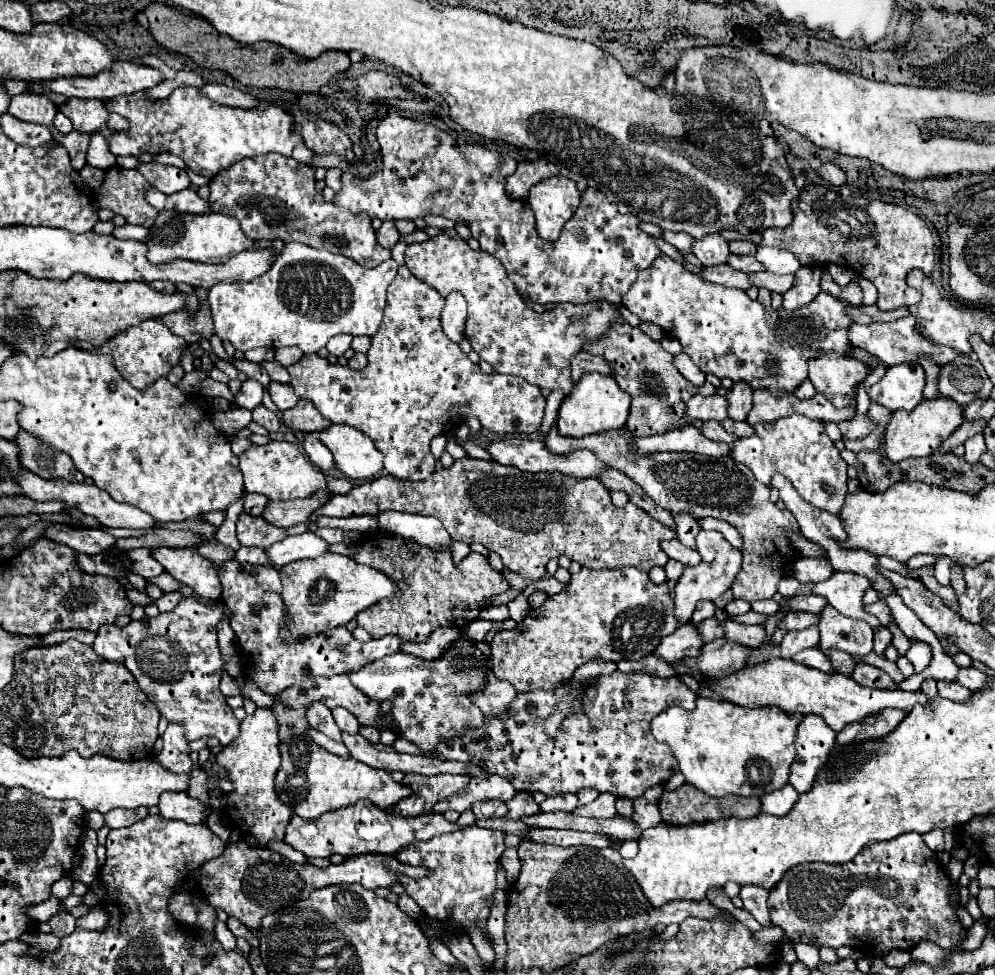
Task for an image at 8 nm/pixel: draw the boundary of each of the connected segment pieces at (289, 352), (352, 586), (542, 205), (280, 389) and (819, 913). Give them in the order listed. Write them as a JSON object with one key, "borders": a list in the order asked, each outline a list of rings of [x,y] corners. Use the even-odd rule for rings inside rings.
{"borders":[[[[278,348],[276,350],[276,360],[282,366],[290,366],[290,364],[294,364],[300,358],[302,358],[302,350],[300,348]]],[[[326,552],[314,560],[296,560],[280,568],[282,600],[286,606],[286,618],[282,620],[282,638],[286,642],[310,638],[332,628],[344,626],[358,612],[366,610],[382,598],[394,594],[394,580],[386,578],[384,572],[356,564],[348,556]]],[[[564,176],[546,178],[530,190],[528,202],[536,214],[536,232],[542,240],[554,242],[562,226],[572,218],[580,204],[576,182]]],[[[270,382],[268,392],[270,392],[270,396],[272,396],[272,402],[274,402],[280,410],[294,408],[294,406],[296,406],[296,402],[298,402],[298,396],[296,396],[296,392],[292,390],[292,386],[290,386],[290,384]]],[[[908,832],[890,840],[868,844],[866,850],[850,864],[826,864],[806,862],[790,868],[782,880],[770,890],[768,908],[774,926],[780,926],[792,942],[804,942],[812,946],[852,946],[870,956],[884,957],[891,950],[912,950],[922,940],[932,940],[944,950],[956,948],[966,938],[966,928],[958,920],[952,906],[954,886],[946,876],[946,870],[938,862],[938,856],[924,844],[922,836]]]]}

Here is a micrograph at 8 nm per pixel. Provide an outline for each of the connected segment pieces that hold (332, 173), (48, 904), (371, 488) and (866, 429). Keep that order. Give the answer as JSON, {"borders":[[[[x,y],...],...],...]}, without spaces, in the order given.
{"borders":[[[[330,168],[330,170],[326,172],[326,186],[330,186],[334,192],[340,192],[340,190],[342,190],[342,180],[340,180],[340,176],[342,176],[342,170]]],[[[48,898],[44,904],[36,904],[36,906],[30,906],[26,912],[30,918],[36,918],[36,922],[46,922],[50,920],[56,912],[60,912],[60,900],[58,898]]],[[[462,458],[462,460],[456,460],[452,464],[452,468],[442,468],[442,470],[436,470],[430,478],[422,480],[422,482],[408,482],[408,480],[400,480],[396,476],[380,476],[372,482],[366,482],[366,484],[360,484],[360,486],[354,486],[348,494],[344,496],[332,496],[332,500],[328,500],[326,508],[322,508],[320,514],[324,516],[360,516],[360,514],[378,514],[378,512],[384,512],[384,510],[396,510],[396,512],[418,512],[418,514],[424,514],[424,516],[434,516],[438,518],[444,528],[450,532],[450,536],[454,540],[460,540],[460,542],[466,542],[466,544],[472,544],[472,542],[480,542],[484,548],[488,548],[490,552],[496,552],[500,554],[504,566],[516,574],[520,574],[522,578],[530,578],[530,580],[540,580],[544,578],[546,574],[546,564],[548,560],[552,558],[560,558],[562,554],[566,554],[570,560],[578,562],[580,566],[586,566],[586,568],[626,568],[626,566],[634,566],[642,572],[648,572],[652,566],[664,566],[668,562],[668,556],[666,552],[660,548],[660,542],[664,538],[668,538],[670,534],[670,528],[660,524],[658,520],[654,520],[652,516],[648,516],[642,508],[634,506],[632,502],[628,502],[624,508],[616,508],[612,502],[610,502],[610,492],[606,488],[602,488],[602,484],[596,480],[596,478],[574,478],[574,476],[568,476],[568,474],[562,474],[562,472],[522,472],[514,466],[500,466],[500,464],[494,464],[492,460],[476,460],[476,458]]],[[[856,412],[854,418],[850,418],[848,422],[838,422],[838,428],[842,432],[842,438],[858,440],[858,438],[866,438],[868,434],[872,434],[876,430],[876,422],[868,414]]]]}

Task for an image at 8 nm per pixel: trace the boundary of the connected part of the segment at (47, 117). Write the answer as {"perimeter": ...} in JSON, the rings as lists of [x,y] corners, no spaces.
{"perimeter":[[[24,92],[14,96],[14,100],[10,100],[8,112],[18,120],[38,122],[52,128],[52,120],[56,116],[56,104],[48,96]]]}

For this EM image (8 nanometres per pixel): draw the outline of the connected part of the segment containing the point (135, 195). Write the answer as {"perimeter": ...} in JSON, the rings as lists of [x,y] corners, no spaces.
{"perimeter":[[[116,166],[106,170],[106,178],[102,188],[96,192],[96,200],[102,208],[124,216],[128,224],[150,228],[158,210],[146,204],[146,190],[150,190],[150,184],[146,184],[146,178],[138,170]]]}

